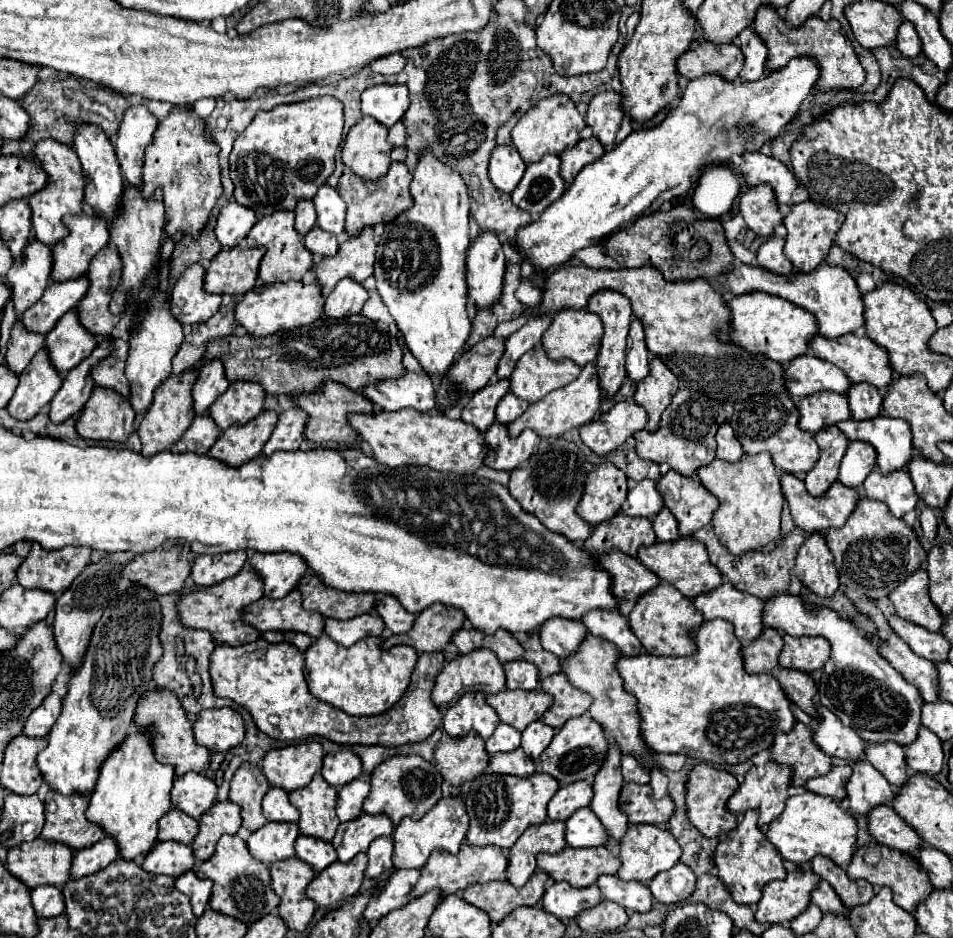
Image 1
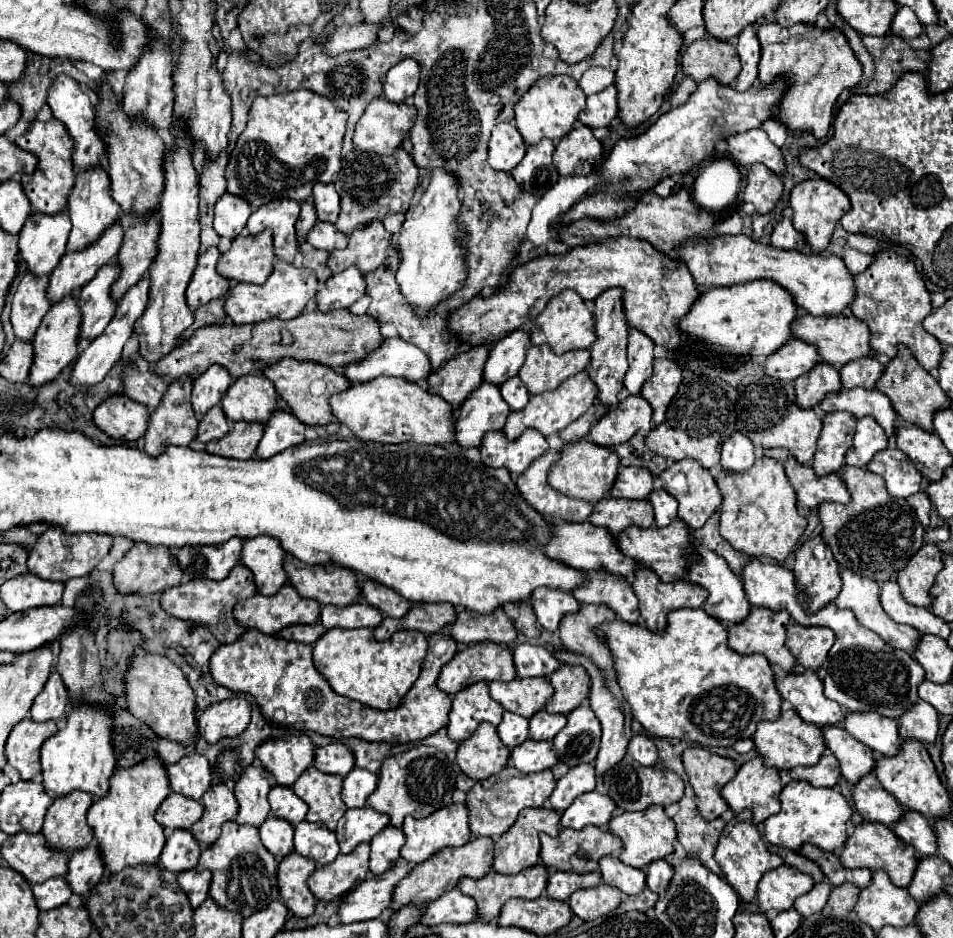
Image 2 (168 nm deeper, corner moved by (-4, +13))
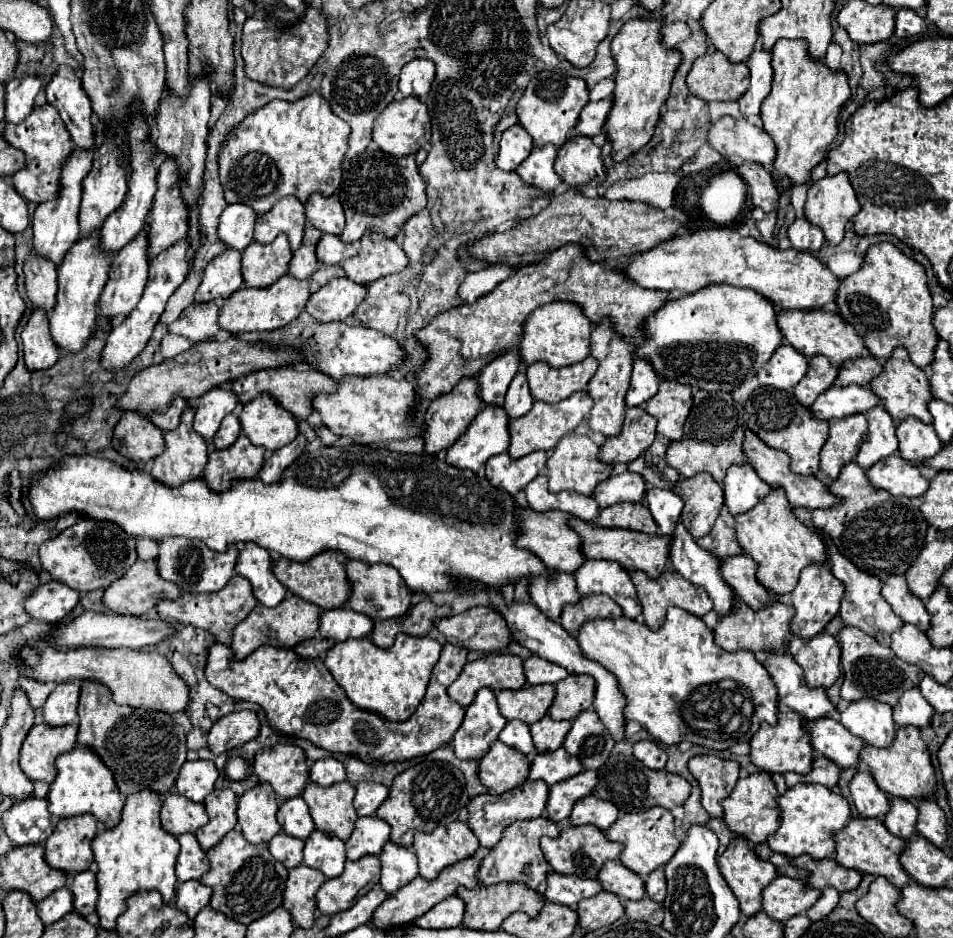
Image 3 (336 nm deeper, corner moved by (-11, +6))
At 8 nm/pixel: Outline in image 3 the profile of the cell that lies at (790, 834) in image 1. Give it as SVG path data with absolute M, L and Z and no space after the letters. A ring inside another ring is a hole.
M794 785L786 789L784 795L778 797L780 809L780 829L768 837L768 845L772 851L782 853L786 857L812 855L816 859L826 859L834 855L834 839L832 835L842 829L850 819L850 807L846 799L822 785Z

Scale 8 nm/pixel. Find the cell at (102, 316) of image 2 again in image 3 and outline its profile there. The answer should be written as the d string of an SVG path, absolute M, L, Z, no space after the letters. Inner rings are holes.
M144 229L132 245L126 245L120 253L114 255L112 259L112 269L110 269L110 279L100 295L100 313L106 317L118 317L118 315L128 315L136 303L142 297L142 291L148 283L148 267L150 267L150 257L148 257L148 231Z

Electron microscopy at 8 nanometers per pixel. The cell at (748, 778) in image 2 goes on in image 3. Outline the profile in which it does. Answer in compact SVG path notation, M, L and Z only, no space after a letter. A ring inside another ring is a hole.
M758 771L748 777L738 779L734 791L722 801L724 807L724 823L738 837L746 837L750 843L764 843L768 835L772 835L780 827L780 811L776 805L778 791L768 773Z

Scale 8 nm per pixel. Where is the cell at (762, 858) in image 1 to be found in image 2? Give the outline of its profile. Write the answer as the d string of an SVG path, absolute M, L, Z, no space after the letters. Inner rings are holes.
M743 810L741 814L735 814L733 820L723 828L719 842L717 842L717 850L715 850L715 860L717 860L723 876L735 888L735 892L739 894L739 898L743 902L751 902L755 898L757 884L767 870L779 868L783 864L781 856L769 852L759 828L751 822L751 816L753 816L751 810Z

